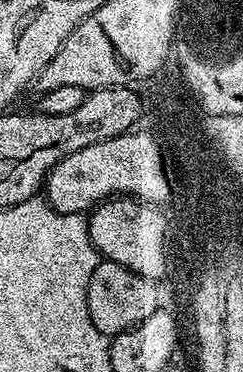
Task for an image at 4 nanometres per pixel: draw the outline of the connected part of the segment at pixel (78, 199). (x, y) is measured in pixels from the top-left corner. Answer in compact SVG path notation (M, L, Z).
M132 129L126 135L118 135L105 141L97 141L77 153L69 153L58 165L47 174L45 180L45 201L57 213L66 215L83 215L106 203L112 197L134 197L152 205L163 205L167 199L167 175L163 172L163 151L151 135Z

